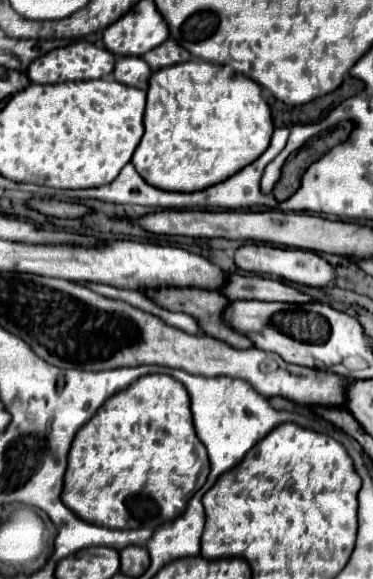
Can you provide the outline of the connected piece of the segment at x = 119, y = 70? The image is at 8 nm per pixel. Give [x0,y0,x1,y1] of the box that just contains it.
[113,57,151,89]

